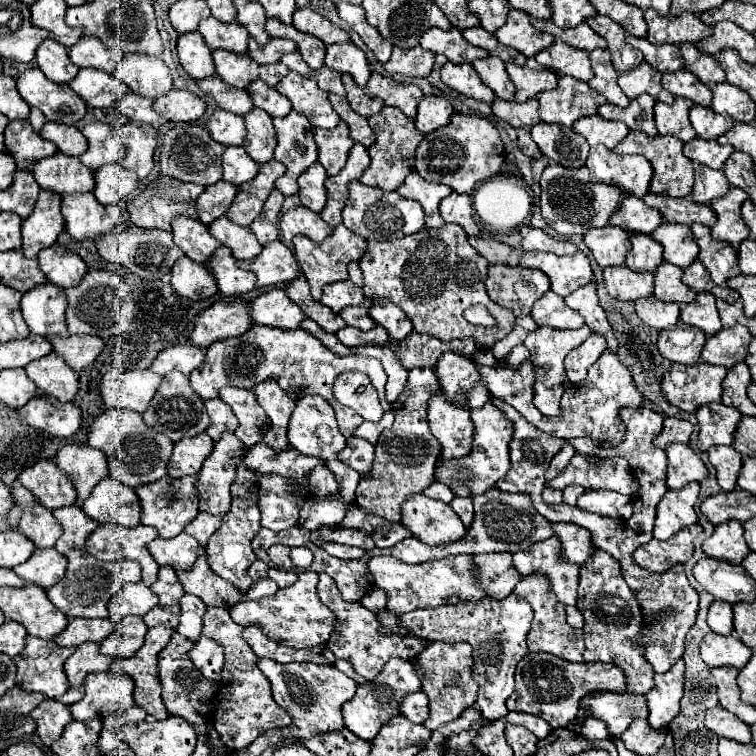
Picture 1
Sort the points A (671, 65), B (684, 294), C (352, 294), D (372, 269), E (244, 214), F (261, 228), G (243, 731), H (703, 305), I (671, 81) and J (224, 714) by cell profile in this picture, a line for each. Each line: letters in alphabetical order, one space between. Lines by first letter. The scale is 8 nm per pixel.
A
B
C
D
E
F
G J
H
I

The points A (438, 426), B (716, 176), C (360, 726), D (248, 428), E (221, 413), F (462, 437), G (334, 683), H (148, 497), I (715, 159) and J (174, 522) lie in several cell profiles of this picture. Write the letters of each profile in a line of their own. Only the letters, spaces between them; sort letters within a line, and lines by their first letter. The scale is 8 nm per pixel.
A F
B
C
D
E
G
H J
I

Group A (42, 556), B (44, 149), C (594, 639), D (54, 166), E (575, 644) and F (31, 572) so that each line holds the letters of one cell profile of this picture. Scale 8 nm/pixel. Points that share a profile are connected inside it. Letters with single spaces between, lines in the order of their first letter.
A F
B
C
D
E

